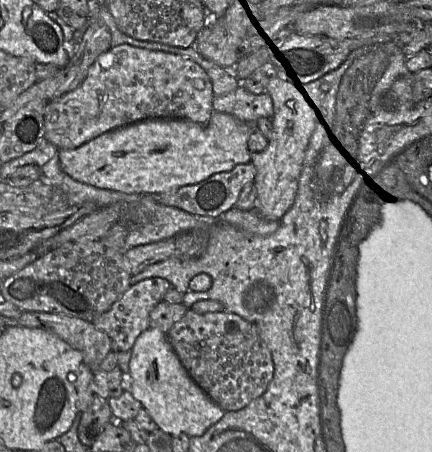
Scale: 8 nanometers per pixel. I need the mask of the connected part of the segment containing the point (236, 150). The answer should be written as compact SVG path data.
M213 112L211 114L207 124L198 124L184 119L150 119L104 132L75 149L59 149L58 158L60 161L60 167L63 172L79 182L97 188L109 189L126 194L159 194L173 188L197 184L216 173L227 172L239 164L250 163L251 155L248 149L248 139L251 134L252 126L252 124L237 120L232 115L218 112Z

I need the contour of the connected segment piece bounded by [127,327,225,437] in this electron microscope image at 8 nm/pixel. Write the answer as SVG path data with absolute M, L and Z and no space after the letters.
M157 327L142 332L131 349L127 389L141 403L158 429L171 436L202 436L225 413L191 378L169 343L166 333Z

